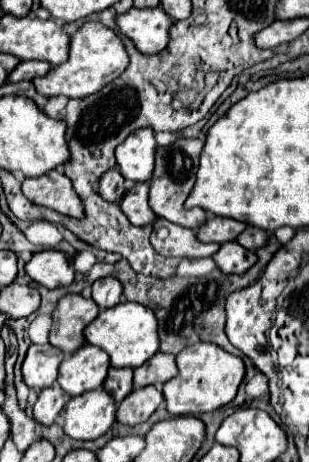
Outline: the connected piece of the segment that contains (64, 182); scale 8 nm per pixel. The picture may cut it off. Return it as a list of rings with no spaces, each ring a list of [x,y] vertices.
[[[51,170],[41,178],[25,178],[23,194],[33,204],[51,208],[55,212],[61,212],[63,216],[69,216],[69,218],[85,216],[83,202],[75,194],[71,180],[65,174],[59,174],[57,170]]]

